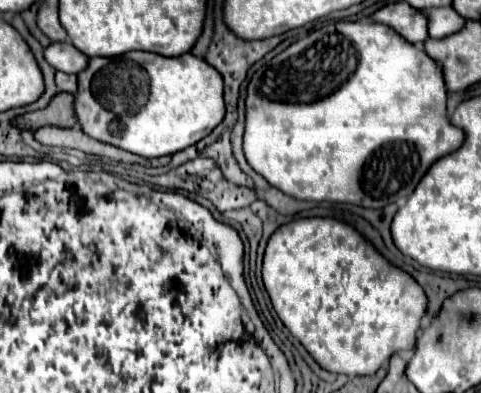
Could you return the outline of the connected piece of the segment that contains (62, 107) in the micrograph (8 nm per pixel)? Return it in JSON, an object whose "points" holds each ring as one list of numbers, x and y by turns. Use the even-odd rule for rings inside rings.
{"points":[[59,92,51,104,45,110,37,110,37,112,29,112,25,114,19,124,23,128,31,128,37,130,41,126,59,126,59,128,73,128,77,118,73,116,73,94,67,92]]}

